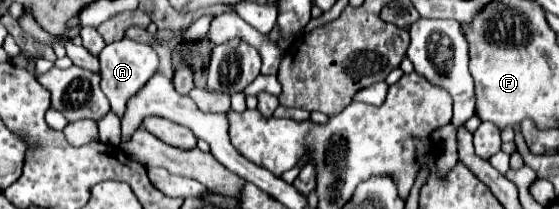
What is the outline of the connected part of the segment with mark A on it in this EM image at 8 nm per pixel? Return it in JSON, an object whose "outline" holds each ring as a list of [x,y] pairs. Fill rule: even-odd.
{"outline":[[[128,37],[114,41],[110,45],[106,45],[100,55],[100,87],[104,91],[104,95],[108,97],[112,111],[118,117],[124,117],[126,111],[126,103],[154,77],[154,73],[158,71],[158,55],[150,45],[132,41]]]}

